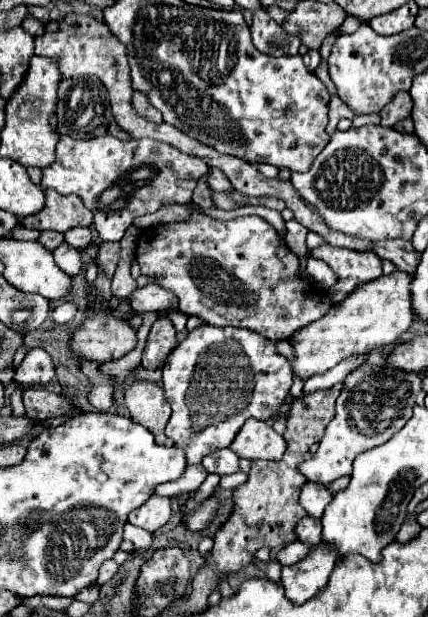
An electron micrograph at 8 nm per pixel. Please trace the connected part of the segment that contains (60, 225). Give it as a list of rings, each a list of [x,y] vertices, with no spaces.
[[[46,190],[46,206],[42,212],[26,216],[20,220],[24,228],[36,230],[56,230],[66,232],[74,226],[90,226],[92,212],[76,194],[58,194],[56,190]]]

